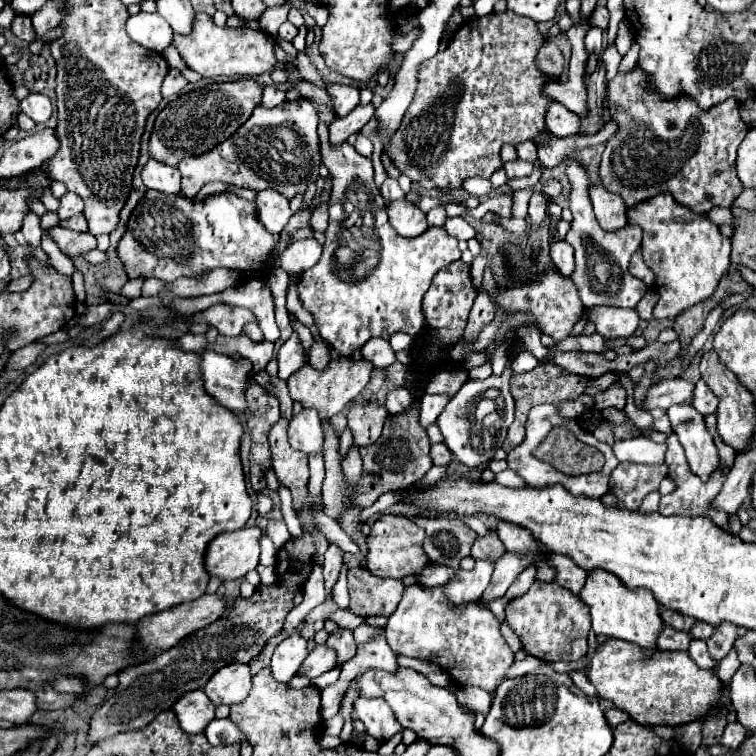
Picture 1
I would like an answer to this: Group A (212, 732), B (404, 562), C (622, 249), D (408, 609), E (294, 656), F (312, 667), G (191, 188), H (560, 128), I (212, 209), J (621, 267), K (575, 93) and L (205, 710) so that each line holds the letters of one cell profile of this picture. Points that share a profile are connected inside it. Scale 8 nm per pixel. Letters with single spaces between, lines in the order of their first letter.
A
B
C J
D
E
F
G
H
I
K
L

